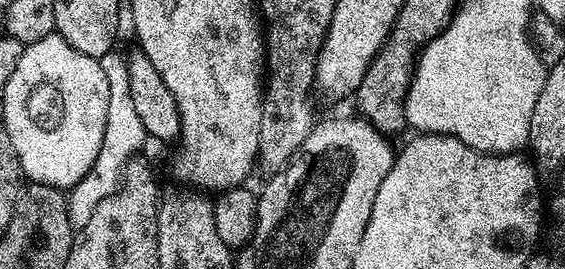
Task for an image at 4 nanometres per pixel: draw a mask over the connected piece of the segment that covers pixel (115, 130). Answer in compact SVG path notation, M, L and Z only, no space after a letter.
M112 49L98 59L101 69L105 69L105 77L109 77L109 113L105 113L105 133L101 141L101 153L97 153L97 161L91 166L91 172L69 191L69 210L71 221L76 228L81 228L89 221L96 203L105 201L119 186L123 178L123 170L130 159L140 154L139 146L145 142L143 126L137 121L137 113L133 109L133 100L129 97L129 73L126 58L118 50Z

